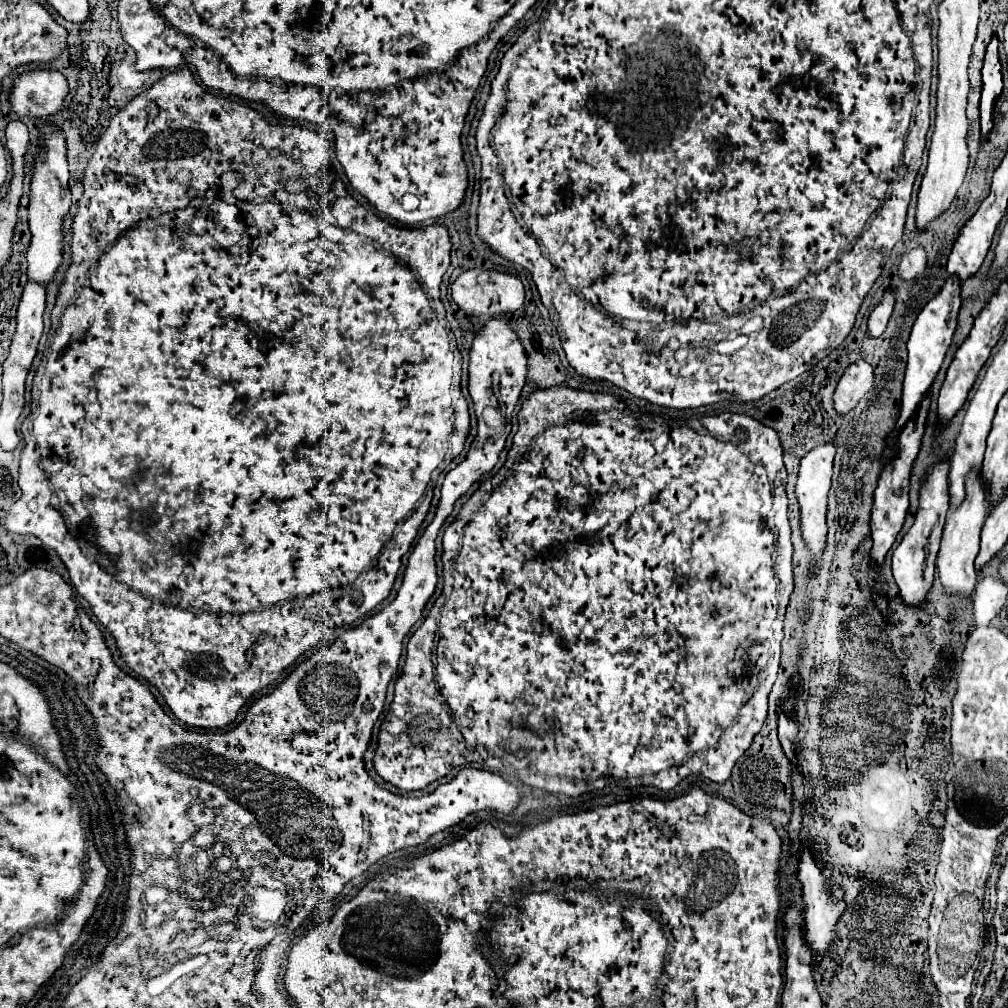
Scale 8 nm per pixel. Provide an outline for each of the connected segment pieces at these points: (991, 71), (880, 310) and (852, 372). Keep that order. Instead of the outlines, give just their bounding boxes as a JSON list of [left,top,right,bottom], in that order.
[[980,36,1002,136],[868,288,894,338],[834,360,874,414]]

